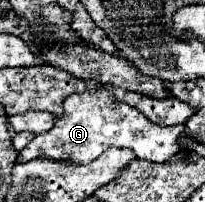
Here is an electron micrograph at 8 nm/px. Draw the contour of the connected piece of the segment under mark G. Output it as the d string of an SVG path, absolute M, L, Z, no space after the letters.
M87 88L83 94L71 94L65 102L65 114L55 122L55 126L35 136L17 156L17 162L29 162L43 154L51 154L53 160L85 164L99 158L109 146L131 148L137 158L149 158L149 162L167 162L173 154L183 150L181 136L187 134L185 126L157 126L149 122L141 112L127 106L125 102L117 102L117 98L109 90Z

